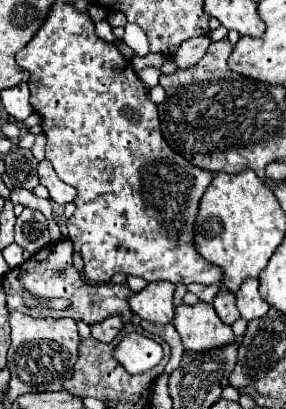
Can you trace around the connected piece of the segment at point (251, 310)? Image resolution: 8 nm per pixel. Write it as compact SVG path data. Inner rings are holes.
M250 278L240 286L240 290L236 292L236 300L238 300L240 316L248 322L262 318L270 308L270 306L266 306L266 302L258 294L258 280L256 278Z

